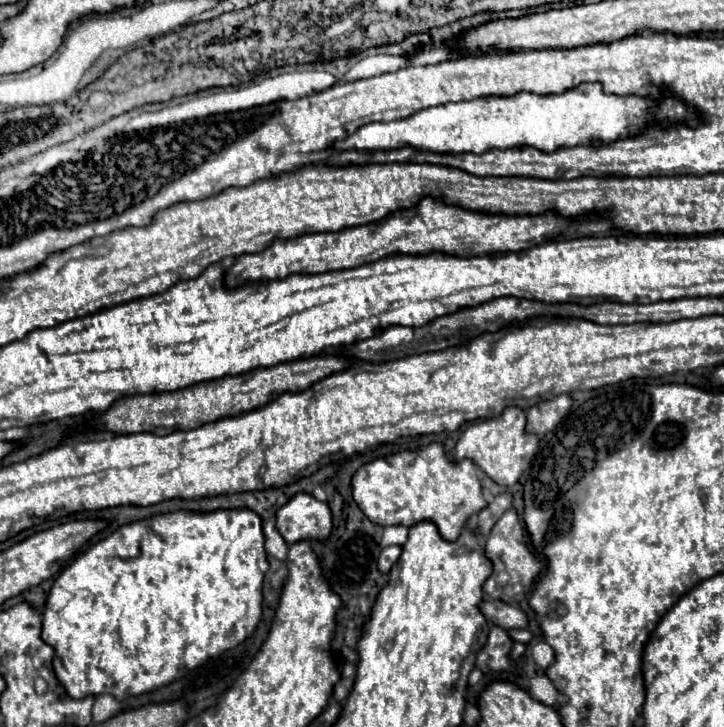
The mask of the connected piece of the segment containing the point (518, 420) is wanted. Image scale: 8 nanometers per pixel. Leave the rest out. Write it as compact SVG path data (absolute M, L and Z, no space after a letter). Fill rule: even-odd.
M505 408L503 414L497 418L471 424L461 440L457 442L457 448L453 452L453 462L461 462L463 458L473 460L491 480L495 480L499 486L511 488L521 475L530 468L533 458L538 452L539 441L537 436L525 432L525 410L521 408Z

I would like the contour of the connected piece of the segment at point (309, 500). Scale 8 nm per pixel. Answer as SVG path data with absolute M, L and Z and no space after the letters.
M297 494L277 510L277 530L287 544L325 540L331 534L331 510L311 494Z

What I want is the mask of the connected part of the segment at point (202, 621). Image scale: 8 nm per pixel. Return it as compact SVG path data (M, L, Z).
M217 510L211 514L193 514L193 512L171 512L163 516L155 516L149 520L133 522L115 530L111 536L99 540L97 544L89 546L83 554L79 554L55 580L45 610L43 610L43 634L41 638L55 650L53 656L53 670L57 680L63 684L71 698L87 698L87 696L101 696L113 694L119 702L131 694L145 694L157 688L163 688L187 672L195 670L197 666L205 664L209 658L221 656L223 652L239 646L249 634L249 626L261 620L261 604L263 604L263 578L269 568L267 554L263 548L265 536L261 528L261 518L251 510Z

